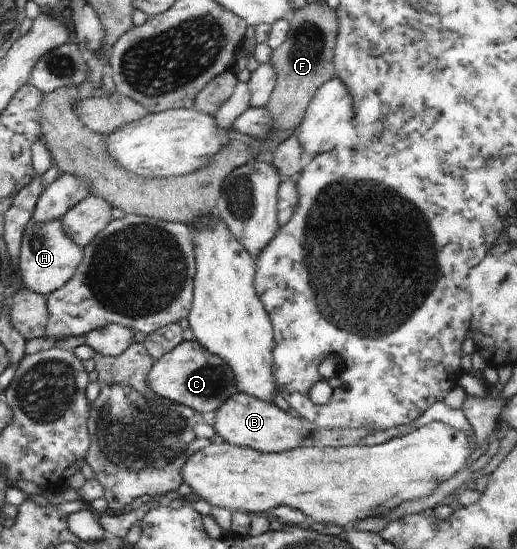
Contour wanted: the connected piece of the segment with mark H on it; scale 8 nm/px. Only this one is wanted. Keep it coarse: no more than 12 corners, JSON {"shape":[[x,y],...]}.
{"shape":[[60,218],[24,228],[22,285],[46,295],[80,265],[84,248]]}

